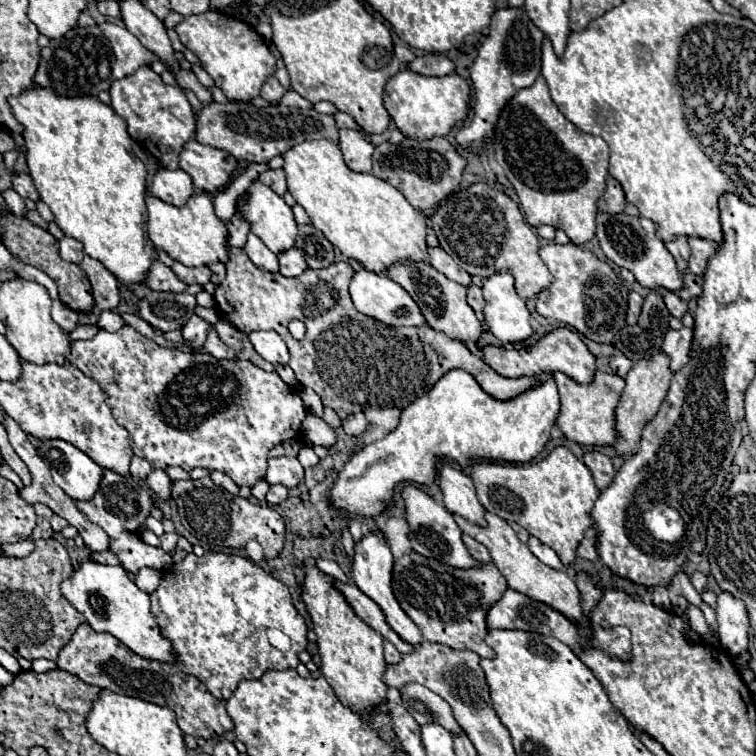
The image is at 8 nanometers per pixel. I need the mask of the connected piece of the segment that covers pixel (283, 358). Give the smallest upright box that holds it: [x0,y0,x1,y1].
[247,330,289,364]

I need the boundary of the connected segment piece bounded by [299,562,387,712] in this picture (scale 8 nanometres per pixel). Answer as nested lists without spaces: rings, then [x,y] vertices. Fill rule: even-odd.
[[[315,562],[303,566],[303,582],[299,584],[299,590],[317,634],[321,672],[343,704],[357,712],[369,712],[373,706],[385,700],[387,690],[387,686],[381,682],[385,672],[383,636],[355,614],[345,596],[335,588],[333,578],[319,570]]]

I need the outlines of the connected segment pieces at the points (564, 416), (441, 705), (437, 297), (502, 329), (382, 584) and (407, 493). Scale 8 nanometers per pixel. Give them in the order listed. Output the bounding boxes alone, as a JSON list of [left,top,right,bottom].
[[553,372,623,446],[399,682,459,734],[385,260,481,342],[483,272,533,342],[353,532,423,644],[401,484,479,568]]

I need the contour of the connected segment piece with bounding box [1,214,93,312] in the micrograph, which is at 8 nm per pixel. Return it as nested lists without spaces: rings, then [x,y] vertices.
[[[13,214],[9,216],[3,216],[1,220],[1,226],[3,226],[3,244],[5,248],[15,256],[19,258],[21,262],[25,264],[31,264],[39,270],[43,270],[49,278],[55,280],[57,288],[59,288],[59,298],[65,306],[69,306],[71,310],[75,312],[91,312],[93,310],[93,296],[91,296],[91,284],[87,280],[87,274],[77,266],[77,264],[71,264],[71,262],[65,262],[59,254],[59,242],[43,228],[31,224],[27,218],[17,218]]]

